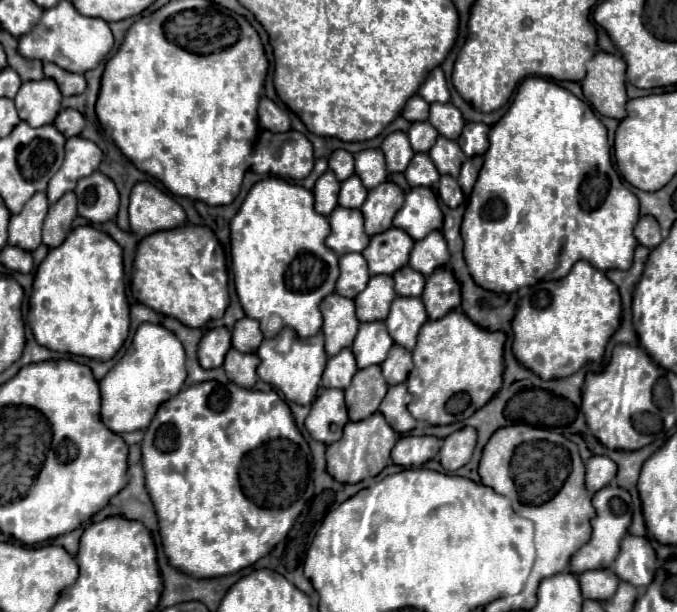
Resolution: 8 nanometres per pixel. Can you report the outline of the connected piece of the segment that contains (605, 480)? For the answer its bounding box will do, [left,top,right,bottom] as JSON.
[585,456,617,494]

